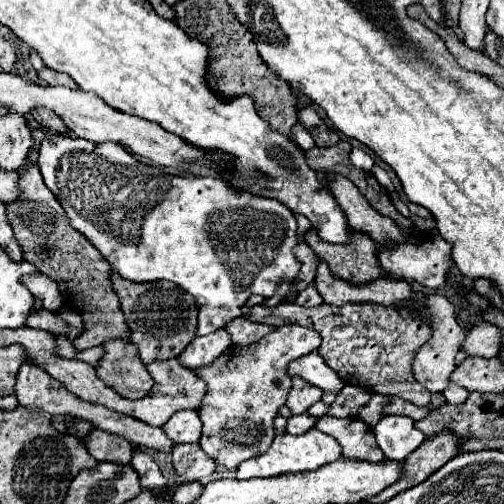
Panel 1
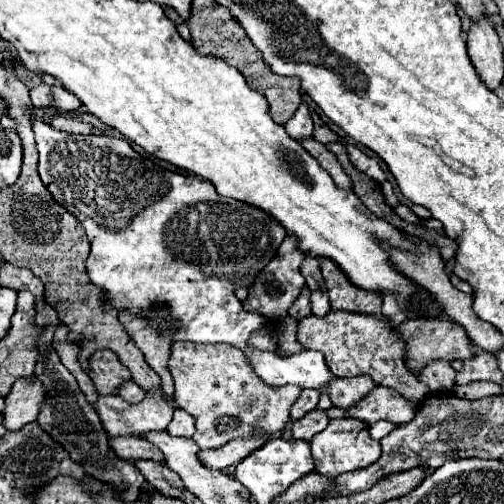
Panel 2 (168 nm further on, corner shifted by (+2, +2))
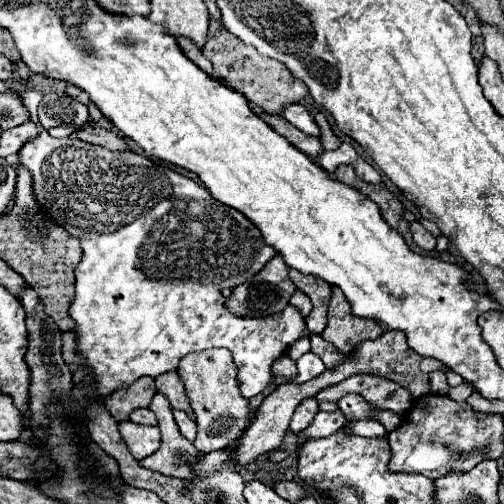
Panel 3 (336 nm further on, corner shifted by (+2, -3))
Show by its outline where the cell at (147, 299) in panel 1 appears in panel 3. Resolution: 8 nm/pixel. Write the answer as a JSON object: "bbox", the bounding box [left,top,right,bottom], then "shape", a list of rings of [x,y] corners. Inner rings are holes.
{"bbox":[155,372,191,414],"shape":[[[167,372],[159,378],[155,378],[155,386],[157,386],[157,392],[165,394],[171,402],[171,406],[175,410],[183,410],[185,414],[191,414],[191,406],[189,406],[189,398],[187,398],[187,392],[185,392],[185,386],[179,378],[177,372]]]}

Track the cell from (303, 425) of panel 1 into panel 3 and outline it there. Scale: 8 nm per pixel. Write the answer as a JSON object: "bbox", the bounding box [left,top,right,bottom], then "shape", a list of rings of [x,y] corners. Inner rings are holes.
{"bbox":[299,410,347,438],"shape":[[[341,410],[335,412],[319,412],[311,426],[299,434],[299,438],[321,438],[321,436],[331,436],[333,432],[341,430],[347,424],[347,418]]]}

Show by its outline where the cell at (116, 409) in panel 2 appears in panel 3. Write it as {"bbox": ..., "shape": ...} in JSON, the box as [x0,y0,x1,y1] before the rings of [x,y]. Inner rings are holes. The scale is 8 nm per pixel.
{"bbox":[119,420,161,460],"shape":[[[127,420],[127,422],[119,424],[119,430],[121,430],[121,436],[123,436],[125,444],[129,446],[131,454],[137,460],[151,456],[161,444],[161,434],[159,434],[157,426],[147,428],[147,426],[139,426],[139,424]]]}

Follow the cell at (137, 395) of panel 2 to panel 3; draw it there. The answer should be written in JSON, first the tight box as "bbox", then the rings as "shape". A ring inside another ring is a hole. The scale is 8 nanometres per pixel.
{"bbox":[129,410,157,426],"shape":[[[135,410],[129,416],[129,420],[135,422],[135,424],[143,424],[143,426],[157,426],[157,418],[151,410]]]}

